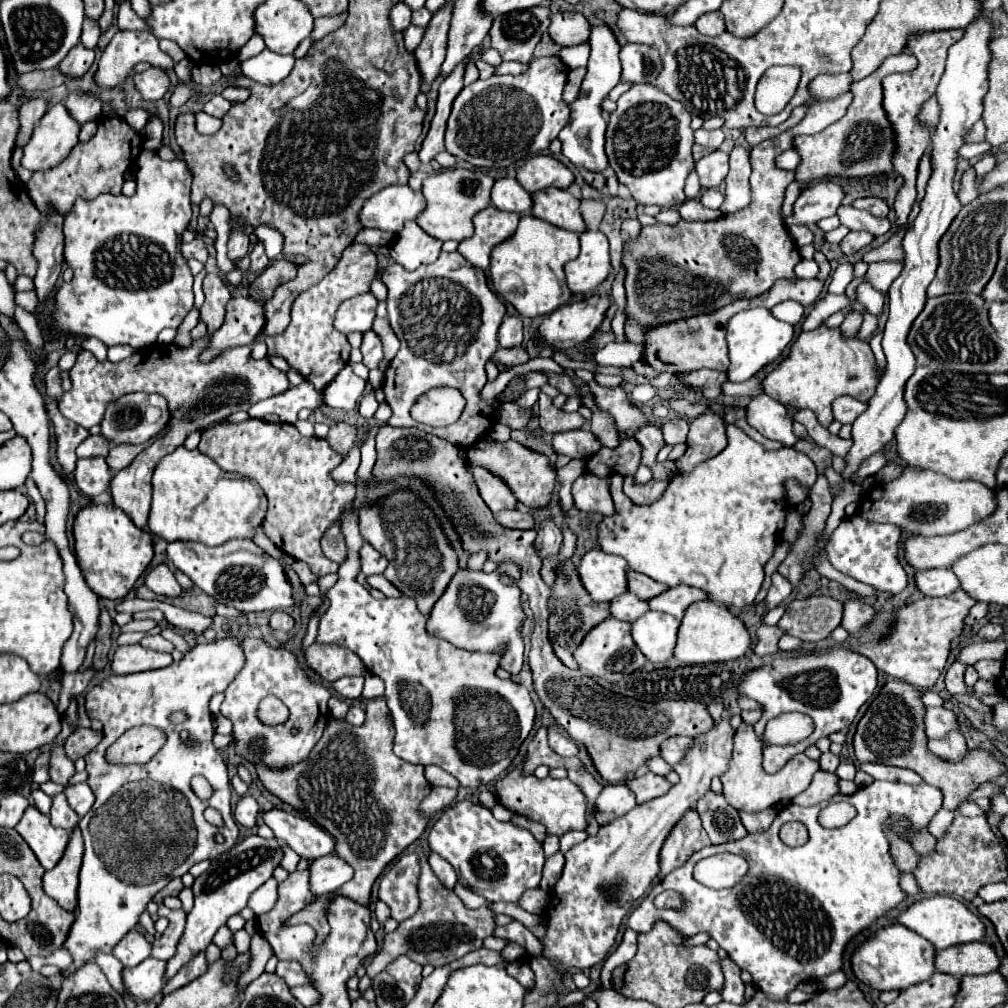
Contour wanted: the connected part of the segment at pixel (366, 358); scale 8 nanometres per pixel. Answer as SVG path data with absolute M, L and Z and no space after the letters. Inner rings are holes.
M373 331L363 333L361 353L363 353L363 365L367 365L369 369L377 369L379 361L383 359L383 345L381 345L381 339Z

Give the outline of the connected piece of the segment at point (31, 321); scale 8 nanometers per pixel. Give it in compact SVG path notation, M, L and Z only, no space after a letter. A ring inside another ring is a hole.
M15 306L14 318L18 326L24 331L27 339L29 339L35 353L41 355L44 347L41 329L38 327L38 322L33 313L25 311L20 306Z

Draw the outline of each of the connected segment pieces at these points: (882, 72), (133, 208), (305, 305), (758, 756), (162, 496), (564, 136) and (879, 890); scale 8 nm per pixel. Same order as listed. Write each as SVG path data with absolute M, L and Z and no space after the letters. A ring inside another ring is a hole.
M899 53L889 57L875 73L851 85L853 103L849 105L847 113L835 121L833 125L825 127L821 133L815 135L797 135L793 139L795 151L801 155L801 163L797 169L797 181L817 181L823 177L839 175L839 177L869 177L889 173L893 169L891 153L893 153L893 129L883 111L883 89L881 79L889 73L913 71L917 59L911 53Z
M143 150L136 160L136 191L133 197L125 195L99 195L93 201L79 199L71 213L65 217L65 261L73 267L73 279L63 283L55 295L53 323L47 325L45 335L49 341L63 333L87 335L101 339L107 347L131 345L147 347L157 341L159 331L165 327L179 327L193 307L193 275L181 255L181 233L191 219L191 185L193 173L182 159L162 160L156 152Z
M351 243L337 267L317 285L297 295L291 307L291 323L285 333L265 339L269 353L267 355L281 355L293 369L297 369L307 381L315 385L315 389L325 389L333 377L347 365L351 345L343 333L333 327L333 317L341 301L367 293L373 277L377 277L377 257L367 245Z
M741 723L741 727L735 733L735 749L733 749L733 759L731 759L729 771L721 777L723 797L737 811L759 813L763 809L775 807L781 799L793 799L795 795L799 795L801 791L805 791L809 787L815 771L819 771L819 763L805 757L803 753L789 759L787 765L781 771L773 773L773 775L763 771L761 759L763 759L763 741L755 735L751 725Z
M179 447L173 453L165 455L155 469L149 529L165 541L199 541L209 547L223 545L231 539L253 539L255 531L249 525L249 519L257 511L262 495L265 495L264 492L249 479L231 477L229 473L221 471L221 467L213 459L199 453L197 449L189 451L185 447Z
M607 23L595 25L591 29L589 45L591 45L591 57L589 57L585 81L581 85L581 95L575 103L571 103L571 119L561 129L559 141L563 145L561 153L571 163L581 163L589 171L601 173L607 167L607 155L605 155L605 129L607 129L607 123L601 115L601 101L621 81L621 63L619 63L621 45L617 43L617 37L615 37L615 33L611 31L611 27Z
M873 781L871 785L859 787L853 795L835 795L829 801L823 801L813 807L801 807L801 805L787 805L779 811L773 825L765 833L749 833L747 837L723 845L711 845L705 847L689 857L685 865L671 871L659 885L651 889L651 893L633 907L633 913L629 913L627 925L637 933L647 933L657 919L667 921L671 927L679 929L685 937L693 937L699 931L709 931L711 937L719 943L721 949L729 953L729 957L745 971L751 973L753 983L757 989L761 989L771 1001L787 1001L787 995L801 983L801 981L819 981L821 977L827 977L843 967L843 951L847 943L861 931L869 929L881 915L885 915L889 909L897 907L903 899L907 899L907 893L899 887L901 871L897 869L891 853L889 853L889 841L885 837L885 829L891 829L891 817L901 817L911 823L911 833L927 829L933 815L941 809L943 795L937 787L931 787L927 783L921 785L905 785L905 783L889 783L889 781ZM833 801L847 801L857 809L857 817L839 829L825 829L817 823L817 815L823 807L827 807ZM787 821L801 821L809 829L809 841L803 847L787 847L779 839L779 829ZM729 851L745 857L751 865L749 873L743 877L741 883L737 883L731 889L709 889L693 879L693 865L709 855ZM675 889L679 895L683 895L683 909L657 909L653 905L653 899L665 891Z

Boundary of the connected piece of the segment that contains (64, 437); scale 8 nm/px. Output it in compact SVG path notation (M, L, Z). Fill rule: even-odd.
M45 395L45 407L47 407L47 415L53 423L55 437L57 437L59 463L63 465L65 471L71 473L75 469L75 461L77 461L75 449L79 447L81 441L85 441L89 437L89 431L69 419L65 419L57 409L57 401L53 401L53 397L49 397L49 395Z

